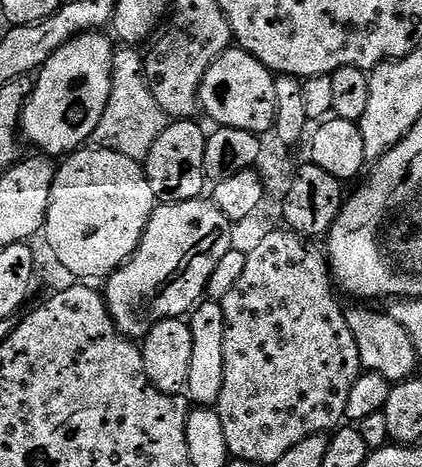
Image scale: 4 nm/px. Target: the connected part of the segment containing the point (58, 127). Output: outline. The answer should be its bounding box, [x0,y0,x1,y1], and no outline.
[21,31,116,158]

